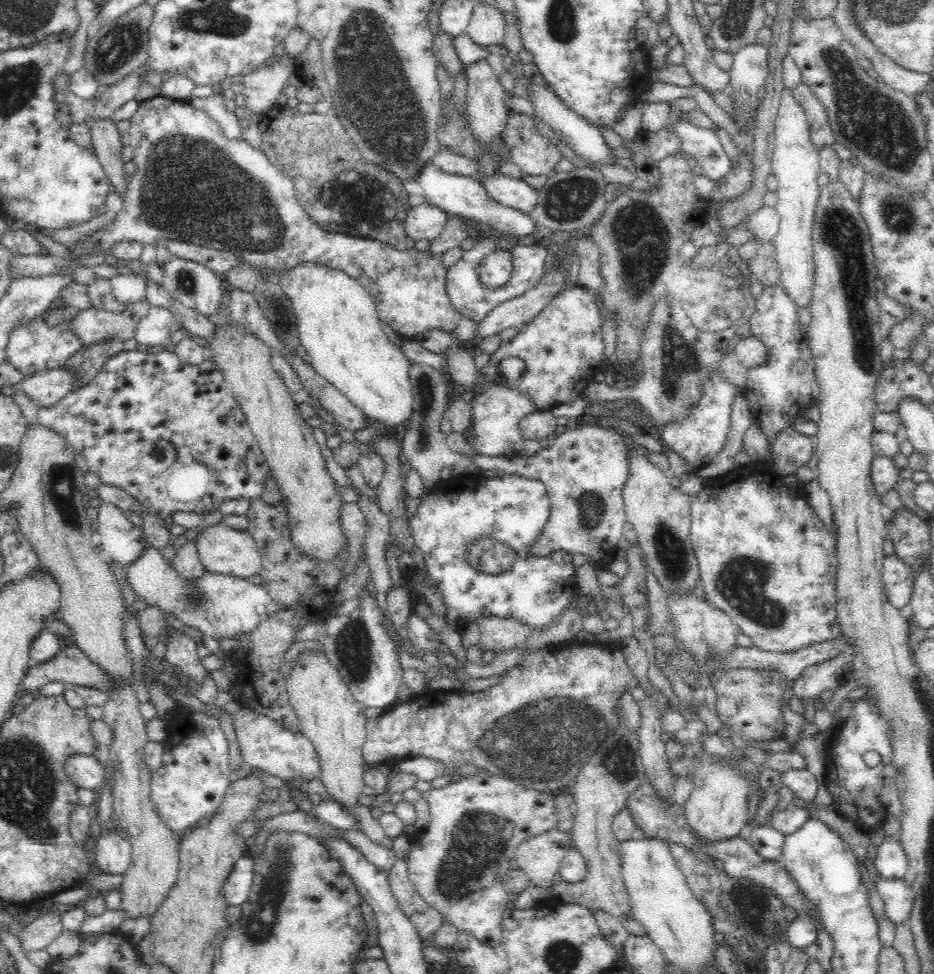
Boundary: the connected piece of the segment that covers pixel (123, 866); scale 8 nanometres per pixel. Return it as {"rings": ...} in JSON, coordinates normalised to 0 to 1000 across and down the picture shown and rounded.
{"rings":[[[121,851],[101,862],[101,876],[106,895],[132,897],[138,891],[141,873],[133,857]]]}

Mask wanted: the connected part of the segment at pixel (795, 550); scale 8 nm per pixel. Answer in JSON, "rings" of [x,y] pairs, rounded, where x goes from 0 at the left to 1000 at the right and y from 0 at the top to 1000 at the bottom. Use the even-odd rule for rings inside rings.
{"rings":[[[803,474],[787,485],[752,495],[751,505],[740,510],[737,552],[745,570],[755,615],[784,633],[791,649],[802,653],[809,665],[845,670],[900,651],[895,625],[896,554],[865,515],[839,501],[835,491],[824,477]]]}

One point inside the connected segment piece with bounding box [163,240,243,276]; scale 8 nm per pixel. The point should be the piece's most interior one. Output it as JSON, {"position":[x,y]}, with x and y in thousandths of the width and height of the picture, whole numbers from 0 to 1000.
{"position":[236,268]}

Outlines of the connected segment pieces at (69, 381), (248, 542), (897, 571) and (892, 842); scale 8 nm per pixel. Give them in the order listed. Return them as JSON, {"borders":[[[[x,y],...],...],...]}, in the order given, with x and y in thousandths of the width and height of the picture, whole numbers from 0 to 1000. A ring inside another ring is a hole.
{"borders":[[[[72,377],[56,378],[36,385],[26,385],[21,394],[42,418],[55,418],[78,401],[81,383]]],[[[238,537],[217,541],[209,552],[209,557],[219,585],[253,591],[257,594],[266,594],[281,585],[279,569],[272,551],[264,544],[255,544]]],[[[957,568],[946,571],[942,586],[951,619],[965,626],[972,624],[980,591],[973,580]]],[[[949,859],[939,872],[936,886],[940,897],[944,901],[968,901],[972,883],[964,862]]]]}

